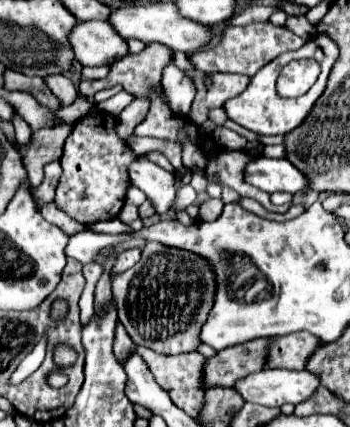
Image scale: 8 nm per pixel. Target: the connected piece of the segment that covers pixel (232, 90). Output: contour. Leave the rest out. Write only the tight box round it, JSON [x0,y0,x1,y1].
[188,71,250,125]

